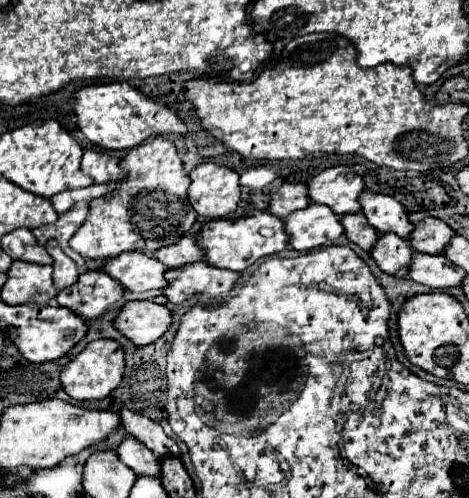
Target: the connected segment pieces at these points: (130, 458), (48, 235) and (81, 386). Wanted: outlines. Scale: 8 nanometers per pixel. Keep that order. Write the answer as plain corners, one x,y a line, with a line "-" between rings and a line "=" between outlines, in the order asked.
126,437
120,447
118,447
118,457
136,473
136,475
148,475
152,479
160,479
162,471
160,471
160,461
158,457
148,451
148,447
144,447
138,439
134,437
=
78,203
78,205
74,205
70,211
66,211
64,215
60,215
56,223
36,227
32,233
34,233
34,237
36,237
36,241
38,241
40,245
46,245
48,239
56,239
56,241
60,243
62,251
64,251
68,257
72,257
72,259
78,263
78,267
86,269
86,261
84,261
78,253
74,253
74,251
70,249
70,245
68,245
70,237
82,227
82,223
86,221
86,217
88,217
88,203
=
98,339
98,341
88,343
88,347
82,353
78,353
64,367
64,371
60,373
60,381
62,381
64,391
72,399
78,399
78,401
84,401
84,399
86,401
104,399
122,381
124,367
126,367
126,361
124,361
124,349
122,349
122,345
118,341
114,341
114,339

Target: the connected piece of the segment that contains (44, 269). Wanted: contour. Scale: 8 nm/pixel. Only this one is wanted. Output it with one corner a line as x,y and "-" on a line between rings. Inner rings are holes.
14,261
8,281
2,287
2,301
8,305
48,305
56,297
52,267

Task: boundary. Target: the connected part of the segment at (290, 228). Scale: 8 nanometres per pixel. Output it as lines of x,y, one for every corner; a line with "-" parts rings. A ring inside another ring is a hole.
310,203
306,209
288,215
284,219
284,229
290,235
290,247
296,251
310,251
322,247
326,245
326,241
334,241
344,235
344,225
340,223
340,217
328,205
320,205
320,203

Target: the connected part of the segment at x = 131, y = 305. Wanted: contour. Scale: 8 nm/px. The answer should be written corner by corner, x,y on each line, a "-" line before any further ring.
128,301
116,317
120,329
132,343
148,345
160,339
172,325
172,311
154,301

